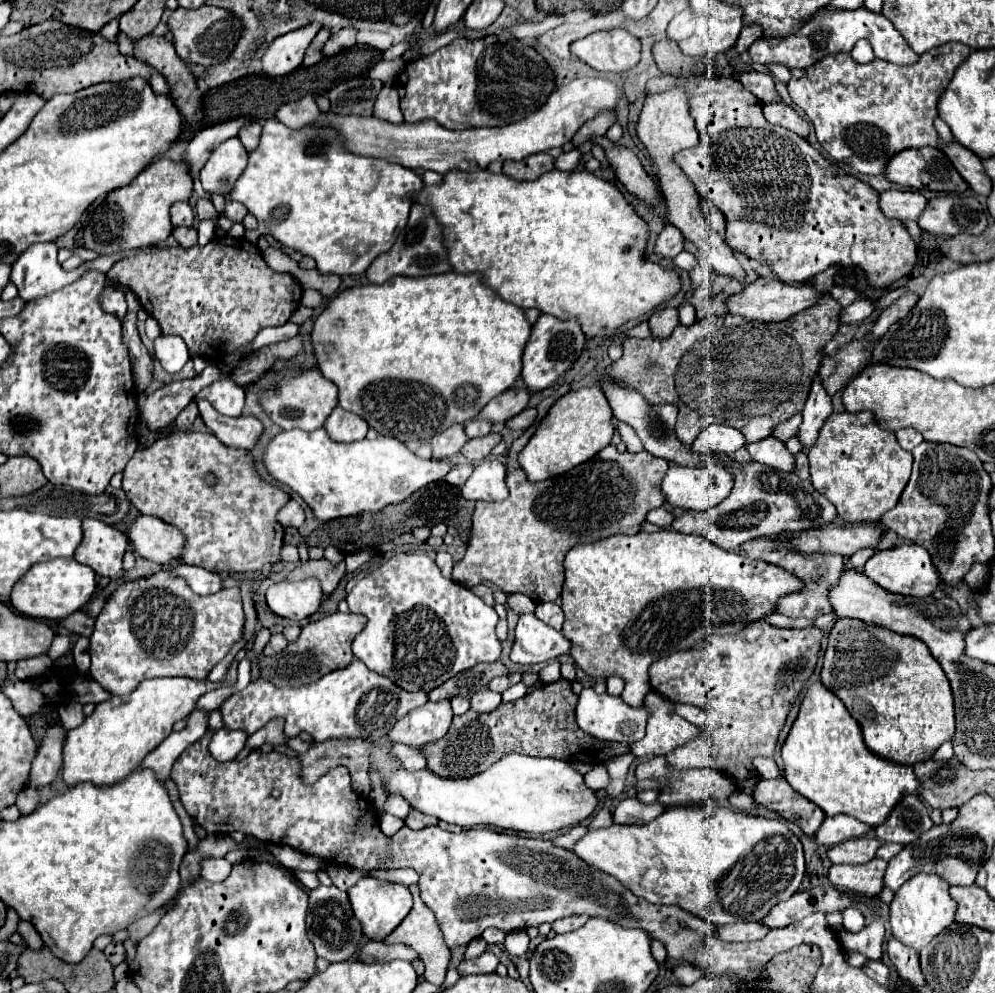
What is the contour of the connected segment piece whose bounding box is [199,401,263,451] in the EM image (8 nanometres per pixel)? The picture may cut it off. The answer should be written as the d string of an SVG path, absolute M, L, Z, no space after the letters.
M199 401L199 413L205 425L213 431L213 435L227 447L237 447L251 451L263 433L263 425L255 417L231 419L217 413L207 401Z

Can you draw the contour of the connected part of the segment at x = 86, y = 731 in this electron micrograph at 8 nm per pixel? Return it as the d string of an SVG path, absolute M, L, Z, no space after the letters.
M161 677L161 679L147 679L143 681L133 693L125 697L109 697L107 701L99 703L95 711L79 725L77 729L67 733L65 745L63 745L63 779L67 785L77 785L77 783L93 783L93 785L113 785L127 777L131 771L135 771L143 757L151 753L173 729L173 723L179 719L185 719L197 705L199 697L205 695L207 691L217 689L217 683L211 683L209 679L205 681L193 681L187 677Z

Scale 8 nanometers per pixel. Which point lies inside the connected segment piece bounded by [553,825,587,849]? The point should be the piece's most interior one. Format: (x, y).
(574, 834)

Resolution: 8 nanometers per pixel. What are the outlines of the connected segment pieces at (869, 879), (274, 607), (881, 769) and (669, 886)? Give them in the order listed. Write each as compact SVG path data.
M873 859L863 865L831 865L827 879L831 885L847 889L849 893L863 895L863 897L875 897L881 893L883 875L887 869L885 859Z
M317 579L279 581L267 589L269 609L285 619L303 621L313 615L321 605L321 585Z
M821 681L809 685L801 701L797 719L793 721L793 727L781 745L781 759L783 759L783 773L787 775L787 783L797 793L819 805L825 811L825 815L847 813L871 827L877 827L881 825L881 821L887 819L889 811L895 807L895 803L901 799L903 793L919 795L919 781L913 773L913 767L897 765L889 759L881 759L875 753L871 753L863 741L861 725L843 707L843 701L835 693L825 689Z
M691 805L691 807L673 807L673 809L665 809L661 813L661 817L655 817L653 821L649 821L649 825L611 825L607 829L597 829L597 831L589 831L573 849L585 863L613 875L615 879L619 879L627 889L631 889L635 895L647 899L649 903L661 903L661 905L677 905L683 911L703 917L705 921L709 921L711 925L729 925L729 923L737 923L737 921L759 921L761 917L765 917L773 905L789 899L801 885L801 879L805 875L805 859L803 859L803 847L801 841L797 839L797 835L793 831L789 831L789 827L773 817L765 817L765 815L749 815L749 813L741 813L735 811L731 807L725 805Z

